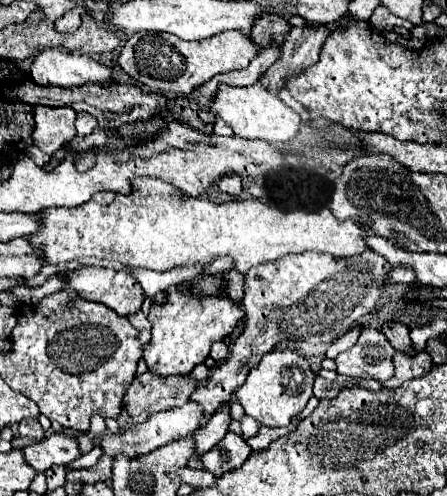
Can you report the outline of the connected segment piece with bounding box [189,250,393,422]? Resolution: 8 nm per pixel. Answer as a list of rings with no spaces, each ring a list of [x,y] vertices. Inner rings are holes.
[[[365,250],[357,258],[333,258],[319,252],[283,256],[275,262],[253,266],[245,274],[245,324],[231,346],[227,360],[189,396],[203,408],[205,422],[213,412],[233,398],[233,392],[245,384],[253,366],[277,344],[285,340],[307,344],[331,344],[355,326],[365,314],[371,314],[385,296],[391,264],[377,252]]]

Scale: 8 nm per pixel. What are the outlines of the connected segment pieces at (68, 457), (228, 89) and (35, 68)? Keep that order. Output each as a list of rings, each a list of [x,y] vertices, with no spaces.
[[[57,432],[41,442],[23,446],[21,450],[25,454],[25,462],[29,462],[29,466],[37,472],[45,472],[51,466],[65,466],[81,456],[75,438]]]
[[[257,82],[249,88],[237,88],[237,86],[221,84],[213,96],[211,110],[215,116],[225,120],[233,128],[235,136],[241,136],[241,138],[267,140],[273,144],[281,144],[281,142],[291,140],[301,128],[299,114],[293,112],[289,106],[285,106],[275,94],[265,90],[261,82]]]
[[[43,50],[31,64],[31,78],[41,86],[81,86],[87,82],[109,84],[111,70],[89,56]]]

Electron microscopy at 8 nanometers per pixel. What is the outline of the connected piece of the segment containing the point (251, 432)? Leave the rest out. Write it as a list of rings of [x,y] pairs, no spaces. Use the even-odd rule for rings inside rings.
[[[243,416],[243,420],[241,420],[241,428],[243,428],[243,438],[249,440],[249,438],[253,438],[253,436],[259,434],[261,424],[259,424],[257,420],[251,420],[249,416]]]

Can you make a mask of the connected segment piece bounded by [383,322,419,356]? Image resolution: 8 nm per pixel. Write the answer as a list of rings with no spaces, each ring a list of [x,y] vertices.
[[[389,322],[383,326],[383,334],[387,336],[387,340],[393,344],[393,348],[397,352],[403,352],[407,356],[417,356],[419,352],[413,348],[413,342],[409,338],[409,328],[401,322]]]

